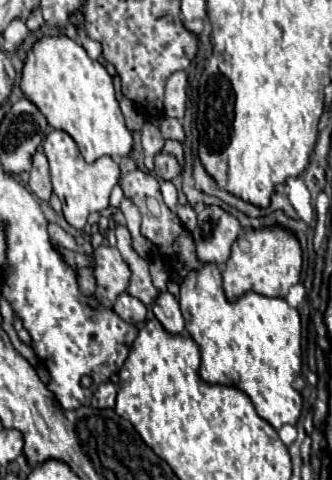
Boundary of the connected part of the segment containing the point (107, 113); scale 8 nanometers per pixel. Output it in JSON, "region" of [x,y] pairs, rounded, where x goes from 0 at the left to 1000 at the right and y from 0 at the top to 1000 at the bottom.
{"region":[[[199,73],[120,81],[78,119],[60,185],[133,235],[157,269],[199,273],[229,294],[265,340],[313,323],[337,331],[392,327],[404,285],[373,256],[337,160],[313,135],[265,119],[241,90]]]}

